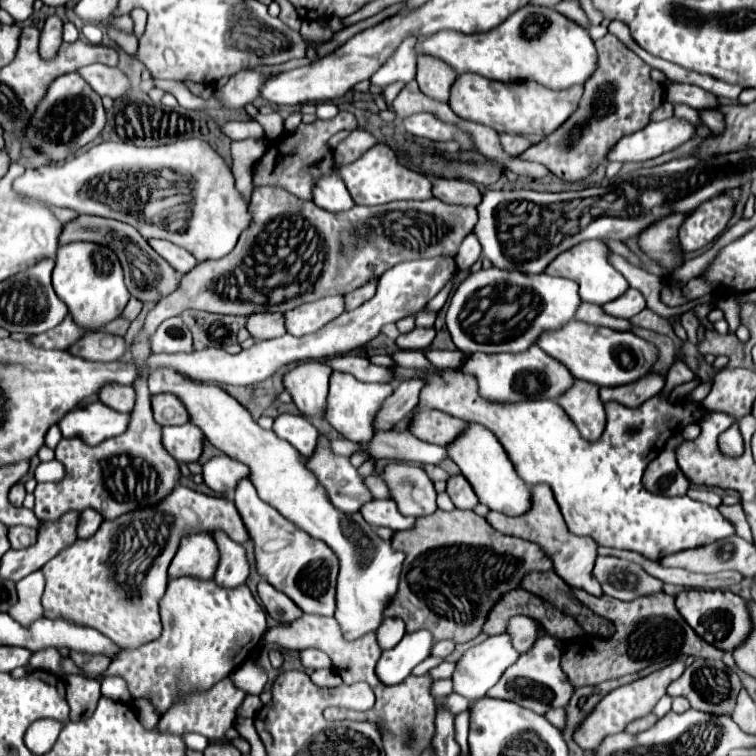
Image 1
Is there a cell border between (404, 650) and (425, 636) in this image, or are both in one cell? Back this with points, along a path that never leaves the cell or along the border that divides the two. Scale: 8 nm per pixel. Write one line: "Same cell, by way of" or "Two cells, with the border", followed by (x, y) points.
Same cell, by way of (414, 647)

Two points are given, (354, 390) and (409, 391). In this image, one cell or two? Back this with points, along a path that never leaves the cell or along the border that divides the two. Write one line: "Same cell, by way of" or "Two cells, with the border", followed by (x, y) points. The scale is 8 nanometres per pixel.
Two cells, with the border (375, 431), (376, 416), (379, 414), (384, 402), (389, 398), (389, 395), (393, 394), (395, 384)

